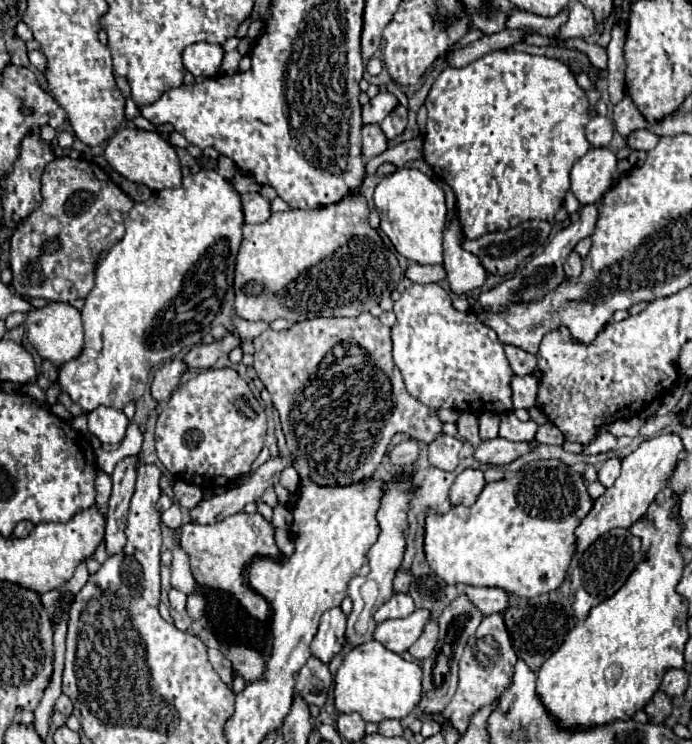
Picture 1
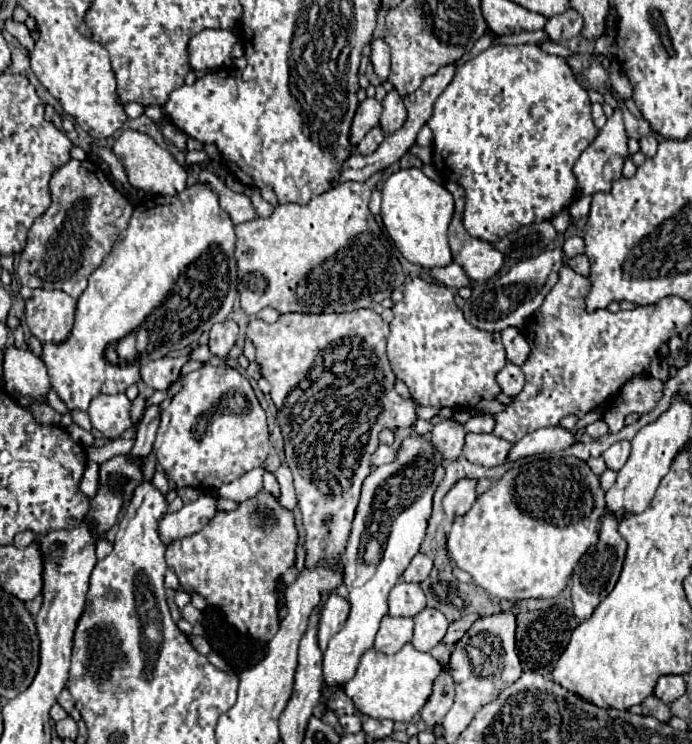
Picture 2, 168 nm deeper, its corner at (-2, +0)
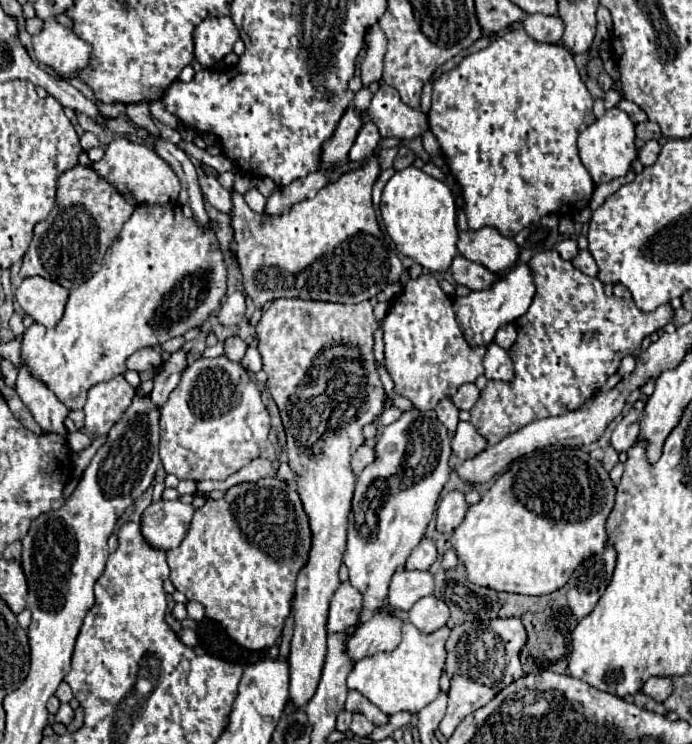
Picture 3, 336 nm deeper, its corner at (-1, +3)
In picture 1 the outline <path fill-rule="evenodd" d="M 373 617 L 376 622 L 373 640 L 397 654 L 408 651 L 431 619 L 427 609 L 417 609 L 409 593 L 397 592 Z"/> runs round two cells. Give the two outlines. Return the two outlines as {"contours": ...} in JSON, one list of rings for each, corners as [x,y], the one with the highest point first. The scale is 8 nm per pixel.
{"contours":[[[[395,592],[389,601],[385,601],[385,603],[377,609],[373,617],[376,624],[378,624],[386,621],[386,619],[408,617],[416,608],[409,593]]],[[[417,608],[408,617],[386,619],[376,624],[373,640],[384,645],[392,653],[404,653],[418,640],[424,625],[430,619],[431,615],[427,609]]]]}

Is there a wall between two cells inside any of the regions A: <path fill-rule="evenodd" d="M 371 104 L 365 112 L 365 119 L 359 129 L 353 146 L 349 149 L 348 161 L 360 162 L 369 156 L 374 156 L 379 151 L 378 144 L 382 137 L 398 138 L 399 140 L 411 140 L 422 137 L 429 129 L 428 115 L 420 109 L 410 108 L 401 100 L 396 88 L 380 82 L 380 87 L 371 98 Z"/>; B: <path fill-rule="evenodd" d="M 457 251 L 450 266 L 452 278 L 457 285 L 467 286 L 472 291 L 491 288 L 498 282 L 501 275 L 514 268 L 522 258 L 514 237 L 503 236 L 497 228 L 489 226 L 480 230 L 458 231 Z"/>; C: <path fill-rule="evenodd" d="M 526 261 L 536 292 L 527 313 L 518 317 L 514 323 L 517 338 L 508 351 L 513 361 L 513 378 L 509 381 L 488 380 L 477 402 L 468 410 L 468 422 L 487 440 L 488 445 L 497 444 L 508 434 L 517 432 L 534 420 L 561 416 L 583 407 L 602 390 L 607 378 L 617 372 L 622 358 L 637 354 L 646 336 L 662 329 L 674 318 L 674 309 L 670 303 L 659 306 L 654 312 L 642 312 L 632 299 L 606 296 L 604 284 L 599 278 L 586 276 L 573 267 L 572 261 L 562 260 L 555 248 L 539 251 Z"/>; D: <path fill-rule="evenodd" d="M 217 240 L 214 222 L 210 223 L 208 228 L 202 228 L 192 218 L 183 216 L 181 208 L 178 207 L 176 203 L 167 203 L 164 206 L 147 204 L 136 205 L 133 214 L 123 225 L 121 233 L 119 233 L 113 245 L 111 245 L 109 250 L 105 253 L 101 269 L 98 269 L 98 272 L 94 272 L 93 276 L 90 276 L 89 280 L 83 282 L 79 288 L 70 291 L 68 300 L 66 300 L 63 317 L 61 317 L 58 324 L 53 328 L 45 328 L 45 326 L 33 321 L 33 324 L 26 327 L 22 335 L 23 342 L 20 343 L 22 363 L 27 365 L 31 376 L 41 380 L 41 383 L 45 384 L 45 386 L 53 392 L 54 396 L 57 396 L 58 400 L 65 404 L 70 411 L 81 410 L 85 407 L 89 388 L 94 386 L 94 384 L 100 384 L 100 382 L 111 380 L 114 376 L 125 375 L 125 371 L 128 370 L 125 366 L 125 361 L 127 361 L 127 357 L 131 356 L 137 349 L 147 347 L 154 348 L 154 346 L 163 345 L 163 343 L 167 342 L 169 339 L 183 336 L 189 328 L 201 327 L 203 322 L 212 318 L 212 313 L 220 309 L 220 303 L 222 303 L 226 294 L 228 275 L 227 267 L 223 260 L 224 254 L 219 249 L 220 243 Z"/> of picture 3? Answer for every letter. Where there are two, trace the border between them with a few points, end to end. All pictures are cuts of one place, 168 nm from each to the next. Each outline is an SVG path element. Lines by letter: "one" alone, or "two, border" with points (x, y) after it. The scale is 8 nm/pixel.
A: two, border (365, 118), (367, 117), (370, 120), (382, 136)
B: two, border (457, 253), (482, 263), (500, 275)
C: one
D: one

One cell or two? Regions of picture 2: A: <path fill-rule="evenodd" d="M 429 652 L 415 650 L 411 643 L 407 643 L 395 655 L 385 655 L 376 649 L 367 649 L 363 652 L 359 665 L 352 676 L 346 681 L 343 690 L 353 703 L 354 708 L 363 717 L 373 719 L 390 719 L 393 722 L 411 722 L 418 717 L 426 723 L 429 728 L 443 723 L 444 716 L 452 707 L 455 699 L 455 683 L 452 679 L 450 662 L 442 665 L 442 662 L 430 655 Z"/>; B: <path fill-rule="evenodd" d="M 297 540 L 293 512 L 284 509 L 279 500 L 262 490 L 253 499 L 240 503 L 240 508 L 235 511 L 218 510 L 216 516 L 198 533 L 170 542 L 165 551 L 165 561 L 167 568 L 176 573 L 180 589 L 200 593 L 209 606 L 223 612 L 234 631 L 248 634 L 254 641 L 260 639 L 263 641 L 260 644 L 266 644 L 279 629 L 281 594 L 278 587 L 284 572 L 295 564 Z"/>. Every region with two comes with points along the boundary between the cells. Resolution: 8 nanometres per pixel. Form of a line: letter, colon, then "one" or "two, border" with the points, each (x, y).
A: two, border (439, 662), (440, 669), (433, 679), (431, 692), (418, 712), (418, 716)
B: one

